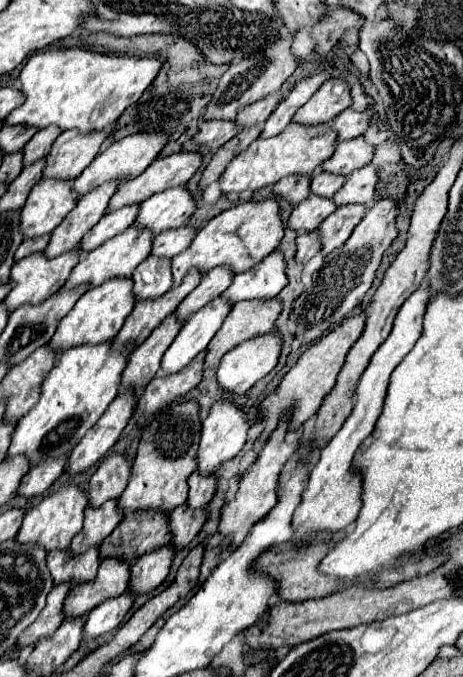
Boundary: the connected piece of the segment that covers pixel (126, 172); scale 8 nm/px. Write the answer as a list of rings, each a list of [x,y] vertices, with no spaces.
[[[137,132],[131,134],[119,142],[109,144],[103,152],[99,152],[99,156],[83,170],[81,176],[75,178],[73,188],[83,196],[87,192],[91,192],[95,186],[101,186],[109,180],[129,180],[135,178],[137,174],[141,174],[163,150],[163,146],[167,144],[167,136],[163,132]]]

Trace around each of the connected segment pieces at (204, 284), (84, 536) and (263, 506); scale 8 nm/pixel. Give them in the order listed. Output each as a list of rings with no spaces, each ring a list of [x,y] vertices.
[[[217,266],[215,270],[207,272],[207,274],[201,278],[201,284],[177,306],[179,320],[185,322],[185,320],[191,318],[197,310],[201,310],[207,302],[211,302],[215,296],[223,294],[223,292],[231,286],[233,276],[235,276],[235,274],[231,274],[231,268],[229,268],[229,266]]]
[[[117,500],[105,502],[99,508],[87,506],[81,534],[75,536],[75,540],[71,540],[71,552],[83,554],[89,546],[97,546],[99,542],[103,542],[121,522],[121,518],[123,518],[123,510],[117,508]]]
[[[287,418],[279,420],[279,424],[271,432],[269,440],[265,442],[265,446],[259,450],[255,462],[249,466],[249,470],[245,474],[241,474],[241,478],[237,482],[237,492],[225,500],[219,530],[225,536],[231,536],[231,542],[235,542],[237,538],[245,538],[247,530],[251,530],[253,522],[263,520],[263,516],[267,516],[271,512],[271,506],[275,506],[275,486],[279,484],[279,474],[297,446],[295,442],[287,442],[285,436],[287,436]]]

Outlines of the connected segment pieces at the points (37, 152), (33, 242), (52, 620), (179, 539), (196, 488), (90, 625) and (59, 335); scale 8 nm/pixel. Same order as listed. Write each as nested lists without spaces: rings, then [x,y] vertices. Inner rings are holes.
[[[49,126],[49,128],[39,130],[39,132],[27,142],[27,146],[23,148],[25,166],[33,164],[33,162],[39,160],[39,158],[45,158],[45,156],[51,152],[51,142],[55,142],[55,138],[57,138],[59,134],[61,134],[59,126]]]
[[[47,234],[47,236],[39,236],[39,238],[25,238],[23,244],[21,244],[21,246],[17,248],[17,252],[15,252],[15,260],[21,260],[21,258],[33,254],[33,252],[45,250],[47,244],[49,244],[49,240],[51,240],[51,234]]]
[[[65,582],[63,586],[55,586],[51,594],[47,596],[47,606],[41,610],[39,618],[23,630],[23,636],[19,636],[19,646],[35,644],[41,636],[51,636],[63,622],[63,598],[67,596],[71,588],[71,582]]]
[[[187,504],[179,506],[179,510],[171,510],[169,526],[173,530],[173,546],[175,550],[185,548],[201,530],[205,520],[209,518],[207,508],[191,510]]]
[[[191,474],[189,478],[189,500],[191,508],[207,506],[217,490],[217,474]]]
[[[125,590],[121,596],[109,598],[107,602],[101,602],[95,610],[87,614],[83,634],[85,636],[103,636],[113,632],[125,618],[133,604],[133,594]]]
[[[111,278],[111,282],[103,282],[103,286],[87,290],[73,310],[61,318],[57,332],[51,338],[51,346],[57,352],[63,352],[71,346],[81,346],[81,344],[99,344],[105,340],[111,340],[119,334],[125,318],[135,306],[135,296],[133,296],[133,282],[131,278]]]

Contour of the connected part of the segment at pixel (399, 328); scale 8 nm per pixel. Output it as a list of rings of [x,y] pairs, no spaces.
[[[421,288],[413,292],[405,304],[399,308],[399,314],[393,322],[393,330],[387,336],[387,340],[377,348],[373,354],[367,370],[363,372],[359,384],[357,384],[357,400],[351,416],[345,420],[341,430],[331,438],[331,442],[321,450],[321,460],[317,466],[311,470],[309,480],[307,480],[307,490],[303,490],[303,498],[299,504],[299,510],[295,510],[295,542],[305,544],[307,538],[323,538],[329,540],[335,534],[345,532],[345,528],[357,518],[359,506],[361,506],[361,478],[351,470],[353,454],[361,446],[361,442],[373,432],[373,426],[377,418],[381,416],[383,410],[383,400],[387,394],[389,386],[389,376],[395,370],[395,366],[403,360],[403,356],[413,348],[421,334],[421,322],[423,322],[423,312],[429,302],[431,290]]]

